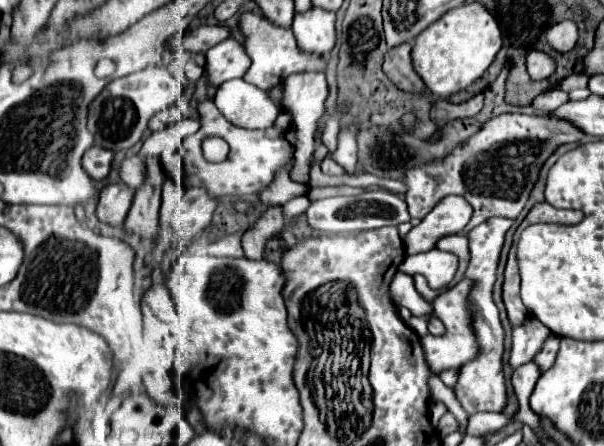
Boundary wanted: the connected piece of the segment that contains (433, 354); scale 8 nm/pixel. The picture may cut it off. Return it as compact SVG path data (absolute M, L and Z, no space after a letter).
M472 328L446 330L444 336L424 336L422 348L432 372L460 368L476 356L476 340Z

